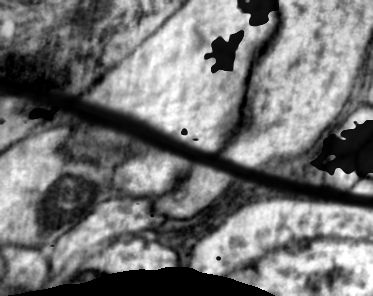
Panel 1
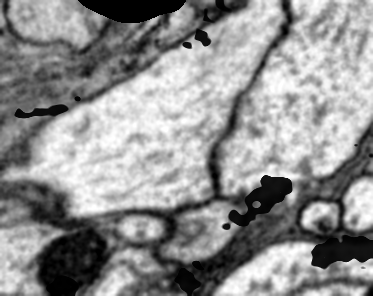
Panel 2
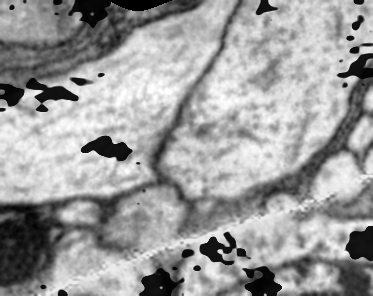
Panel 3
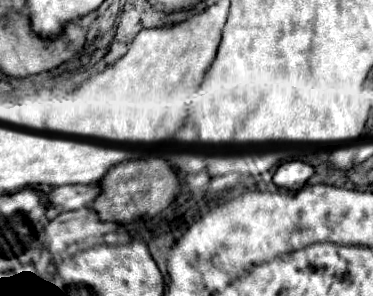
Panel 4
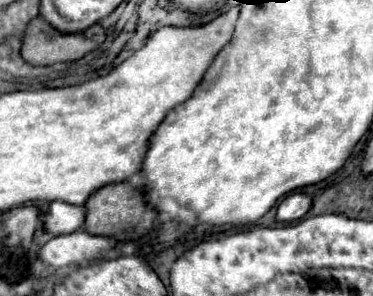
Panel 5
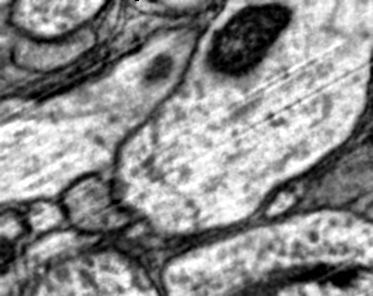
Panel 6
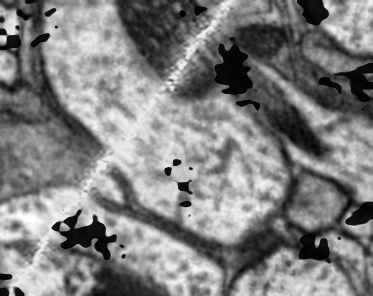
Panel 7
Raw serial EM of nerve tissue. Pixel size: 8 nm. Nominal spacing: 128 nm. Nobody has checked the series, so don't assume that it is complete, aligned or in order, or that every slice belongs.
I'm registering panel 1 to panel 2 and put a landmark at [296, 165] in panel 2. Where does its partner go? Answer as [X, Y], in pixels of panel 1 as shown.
[265, 158]

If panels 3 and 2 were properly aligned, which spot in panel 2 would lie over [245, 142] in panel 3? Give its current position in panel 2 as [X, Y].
[279, 156]

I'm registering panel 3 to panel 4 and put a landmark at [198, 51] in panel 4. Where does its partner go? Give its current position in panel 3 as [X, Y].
[197, 43]

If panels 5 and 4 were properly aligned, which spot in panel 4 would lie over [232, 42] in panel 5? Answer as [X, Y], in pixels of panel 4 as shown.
[212, 49]

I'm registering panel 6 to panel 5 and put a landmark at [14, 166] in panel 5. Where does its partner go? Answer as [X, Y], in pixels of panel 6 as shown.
[2, 163]

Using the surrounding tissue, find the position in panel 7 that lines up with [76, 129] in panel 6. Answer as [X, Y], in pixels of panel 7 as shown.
[319, 130]

